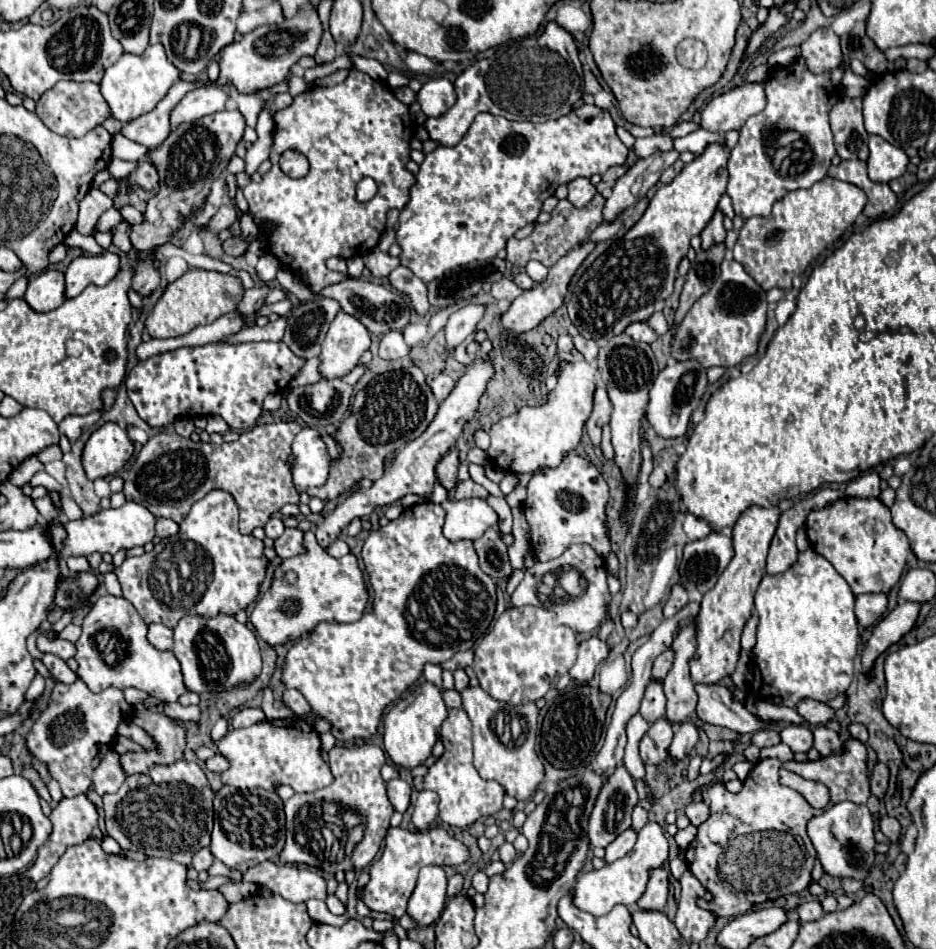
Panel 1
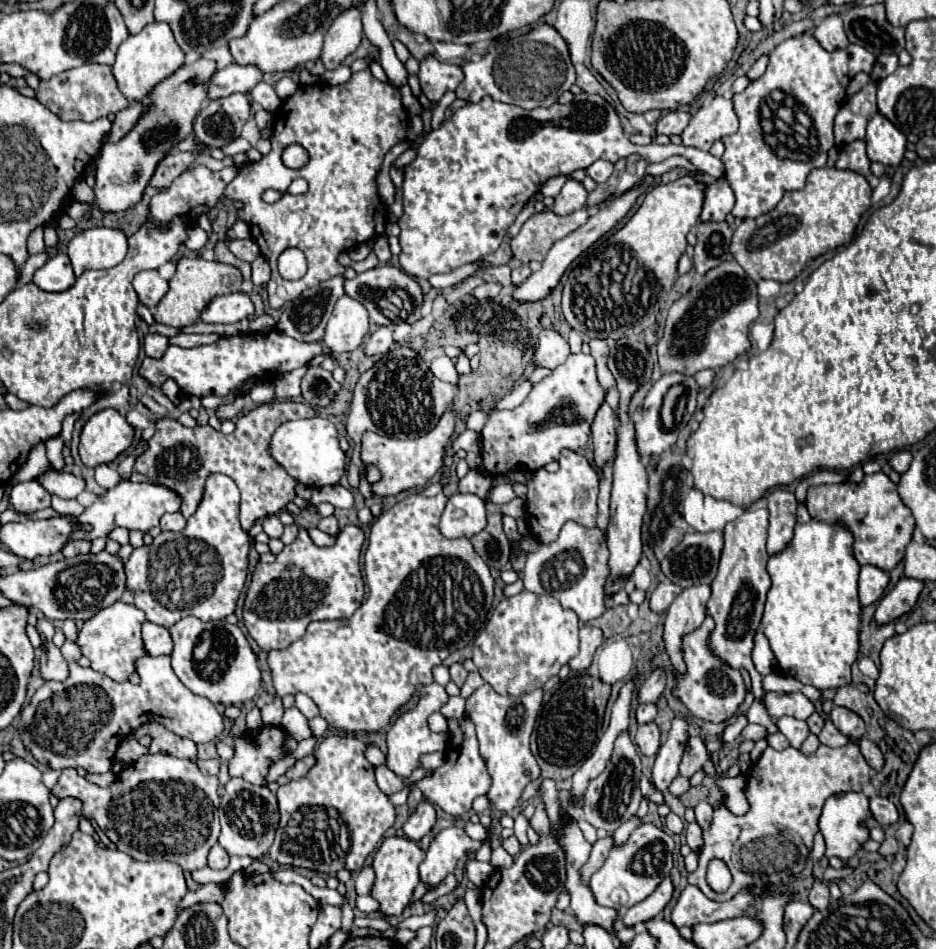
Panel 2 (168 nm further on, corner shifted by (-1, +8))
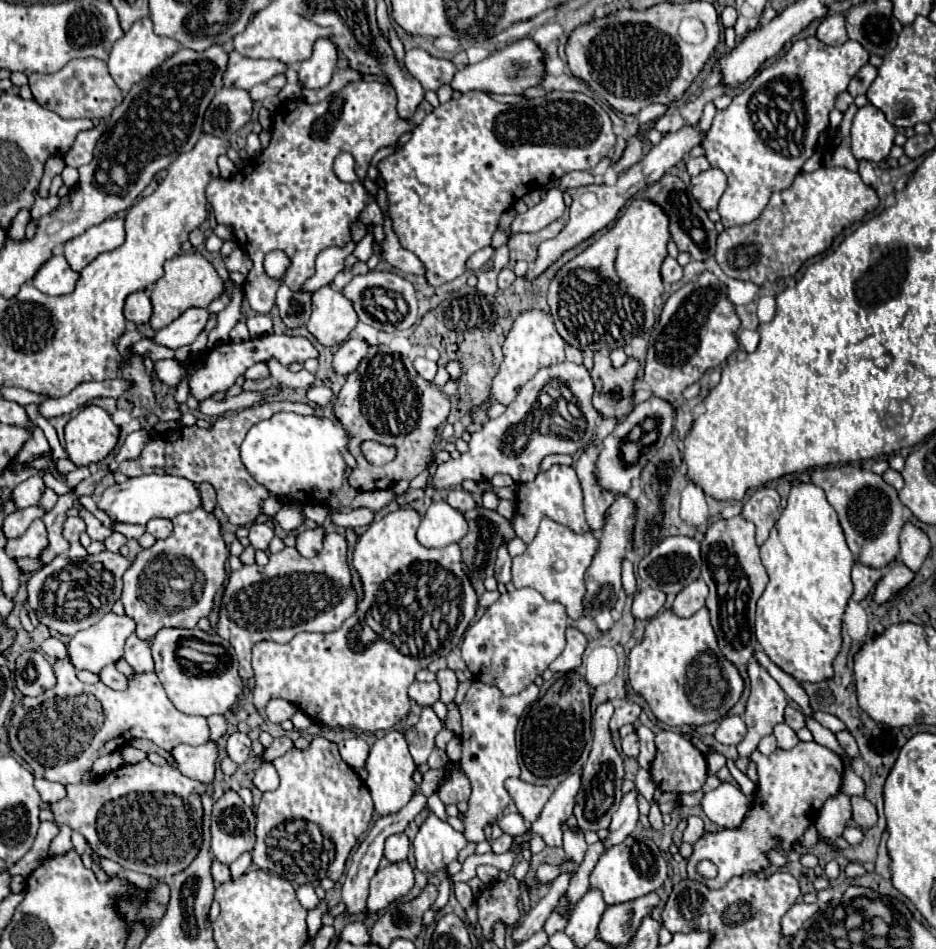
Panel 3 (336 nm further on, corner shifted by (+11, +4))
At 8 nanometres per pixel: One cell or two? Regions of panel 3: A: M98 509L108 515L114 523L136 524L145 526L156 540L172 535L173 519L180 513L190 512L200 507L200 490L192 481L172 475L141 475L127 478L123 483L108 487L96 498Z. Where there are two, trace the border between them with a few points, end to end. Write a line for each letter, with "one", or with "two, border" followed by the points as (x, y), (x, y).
A: two, border (172, 520), (170, 518), (154, 517), (145, 526)

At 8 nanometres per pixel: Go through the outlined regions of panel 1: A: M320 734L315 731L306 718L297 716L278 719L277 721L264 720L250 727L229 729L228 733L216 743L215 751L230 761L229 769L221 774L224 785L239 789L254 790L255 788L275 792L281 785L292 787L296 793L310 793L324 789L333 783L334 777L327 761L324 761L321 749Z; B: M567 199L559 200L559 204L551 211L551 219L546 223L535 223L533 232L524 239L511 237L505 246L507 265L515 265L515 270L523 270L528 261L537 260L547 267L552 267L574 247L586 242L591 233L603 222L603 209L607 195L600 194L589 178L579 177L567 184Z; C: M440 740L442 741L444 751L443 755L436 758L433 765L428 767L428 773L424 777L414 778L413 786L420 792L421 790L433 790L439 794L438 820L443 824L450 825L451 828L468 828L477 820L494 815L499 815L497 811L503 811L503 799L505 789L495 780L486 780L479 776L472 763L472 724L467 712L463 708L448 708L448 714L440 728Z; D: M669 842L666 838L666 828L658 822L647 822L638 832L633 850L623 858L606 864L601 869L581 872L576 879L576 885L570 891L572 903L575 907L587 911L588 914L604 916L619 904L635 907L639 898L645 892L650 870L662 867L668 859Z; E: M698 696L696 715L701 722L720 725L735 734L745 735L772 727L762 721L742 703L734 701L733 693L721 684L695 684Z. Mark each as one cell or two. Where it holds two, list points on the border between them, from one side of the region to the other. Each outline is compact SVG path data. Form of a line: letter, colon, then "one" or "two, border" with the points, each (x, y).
A: one
B: two, border (597, 193), (580, 207), (567, 199)
C: one
D: one
E: one

